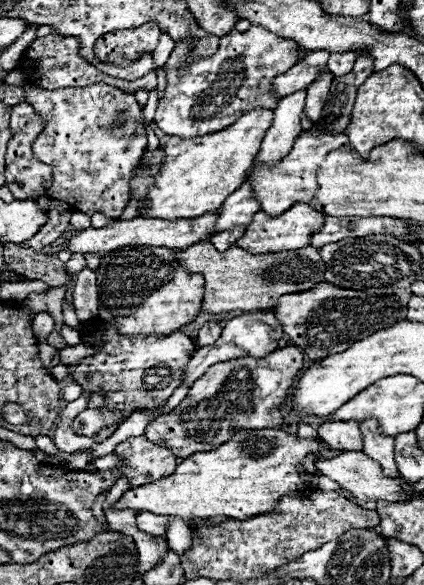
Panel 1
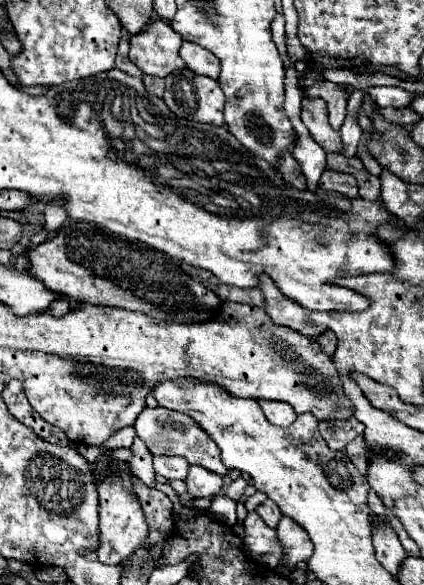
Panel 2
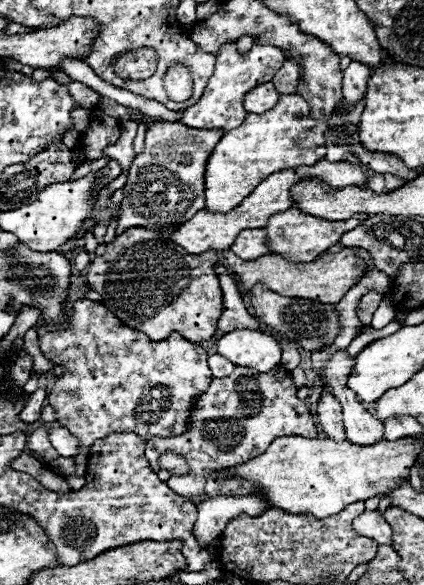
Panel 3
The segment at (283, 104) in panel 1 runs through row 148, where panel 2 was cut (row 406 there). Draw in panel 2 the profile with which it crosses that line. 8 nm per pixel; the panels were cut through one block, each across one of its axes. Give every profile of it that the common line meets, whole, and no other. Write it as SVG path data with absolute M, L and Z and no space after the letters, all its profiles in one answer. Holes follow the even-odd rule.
M260 400L258 404L264 410L264 416L268 418L268 422L274 424L274 426L286 428L286 426L290 426L296 420L296 414L292 412L292 406L290 404L268 402L268 400Z

